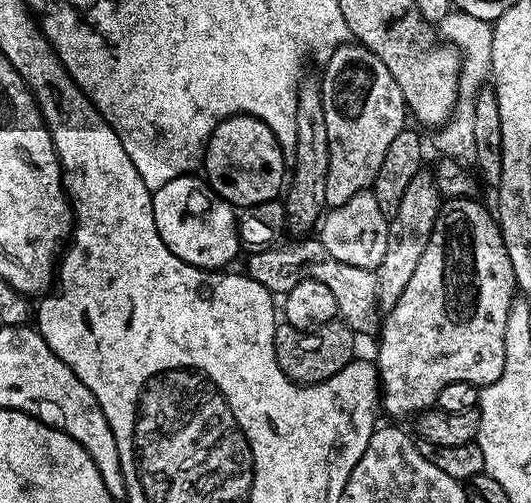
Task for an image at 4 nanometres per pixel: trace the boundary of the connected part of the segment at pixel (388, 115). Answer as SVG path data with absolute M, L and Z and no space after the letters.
M350 41L325 60L320 78L324 121L328 125L328 177L324 185L327 208L352 201L361 191L373 188L388 145L407 126L408 110L396 78L379 55Z

